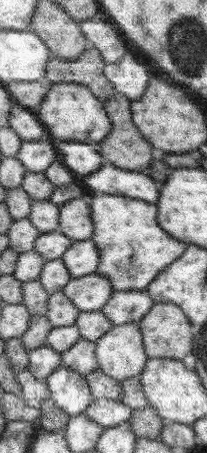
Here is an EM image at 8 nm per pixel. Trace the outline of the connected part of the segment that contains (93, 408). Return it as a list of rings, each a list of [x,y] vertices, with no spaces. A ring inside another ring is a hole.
[[[94,398],[93,402],[84,410],[84,415],[89,420],[100,424],[105,429],[117,426],[122,422],[128,421],[133,414],[133,409],[120,400],[111,400],[109,398]]]

